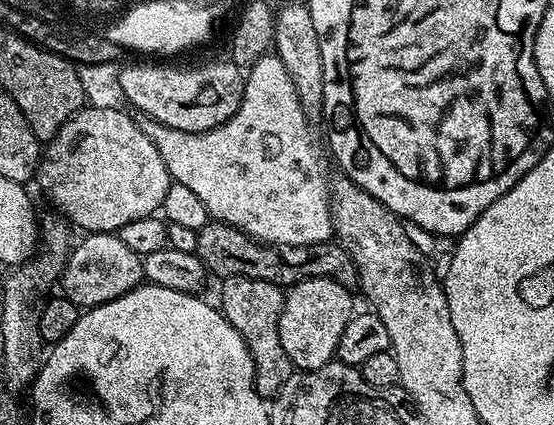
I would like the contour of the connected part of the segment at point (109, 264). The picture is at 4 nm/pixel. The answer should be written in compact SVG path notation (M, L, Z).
M89 233L83 238L85 241L75 246L69 252L68 264L64 267L62 278L63 296L70 299L70 303L79 305L81 310L92 309L95 305L106 303L110 299L118 299L130 291L134 291L144 281L144 263L140 254L130 251L126 243L116 233Z

